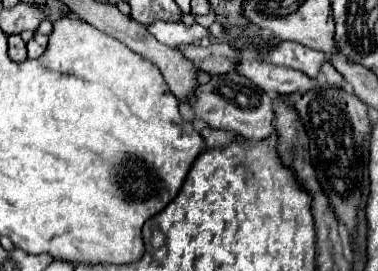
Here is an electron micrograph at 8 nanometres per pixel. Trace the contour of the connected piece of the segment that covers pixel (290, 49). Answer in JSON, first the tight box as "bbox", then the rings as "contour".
{"bbox":[269,42,325,78],"contour":[[[281,42],[277,48],[269,52],[269,62],[277,66],[287,66],[293,70],[305,72],[309,78],[315,78],[321,64],[325,62],[325,54],[313,48],[305,48],[295,42]]]}

